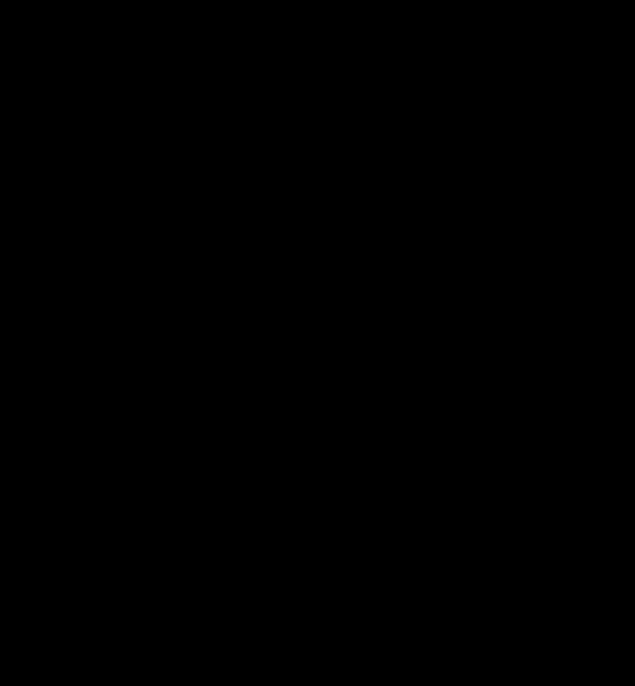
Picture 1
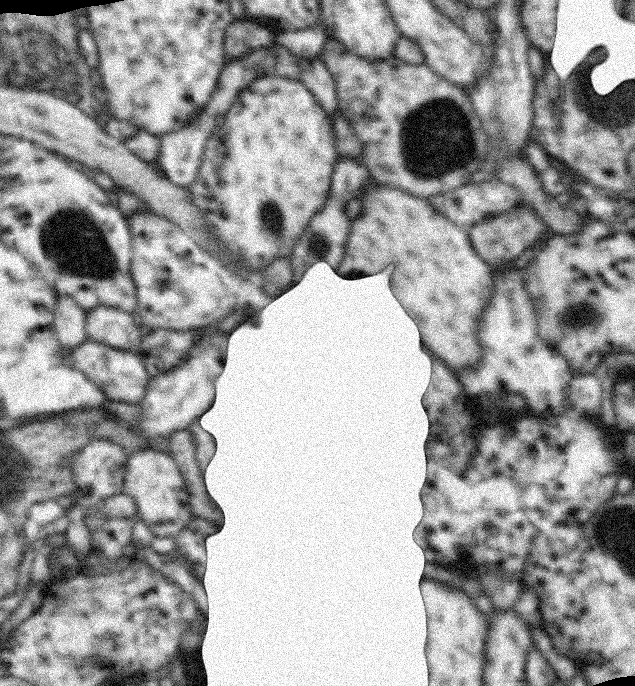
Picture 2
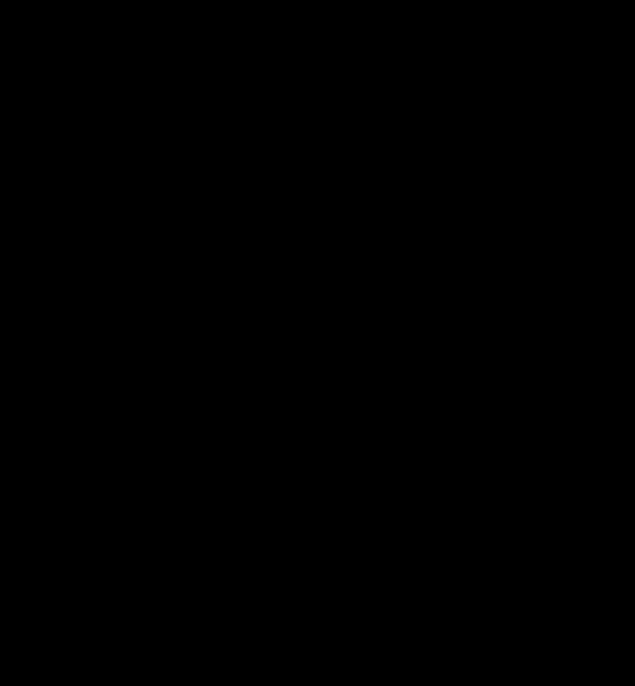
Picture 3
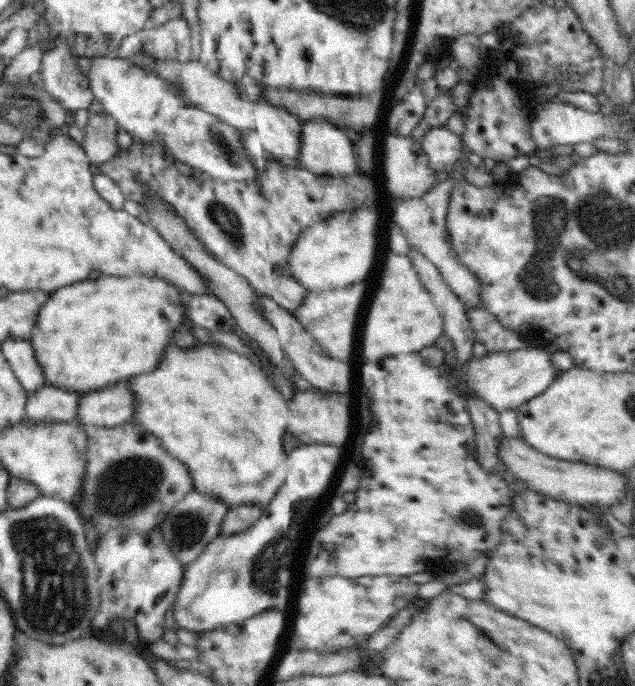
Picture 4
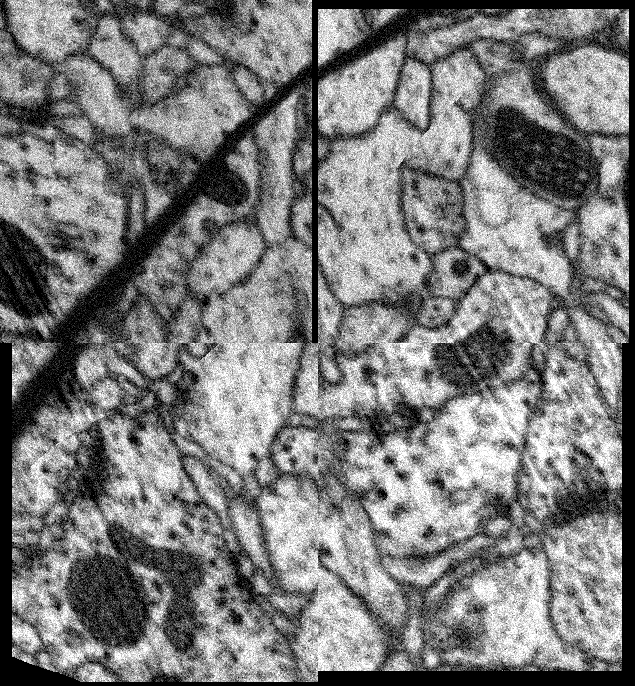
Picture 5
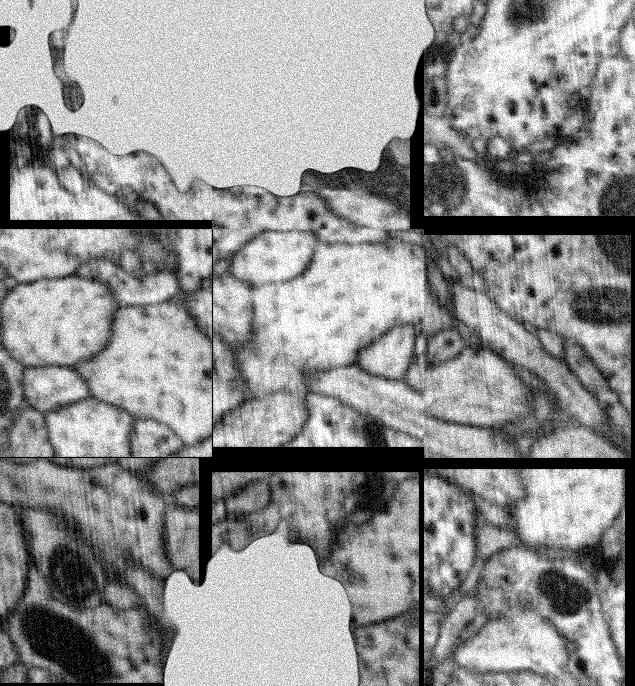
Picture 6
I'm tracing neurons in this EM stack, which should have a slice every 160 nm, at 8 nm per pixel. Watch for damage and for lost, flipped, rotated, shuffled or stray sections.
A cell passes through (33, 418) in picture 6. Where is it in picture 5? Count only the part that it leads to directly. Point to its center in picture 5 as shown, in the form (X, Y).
(496, 59)

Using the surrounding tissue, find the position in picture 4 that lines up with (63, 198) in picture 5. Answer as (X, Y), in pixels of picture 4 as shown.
(251, 20)

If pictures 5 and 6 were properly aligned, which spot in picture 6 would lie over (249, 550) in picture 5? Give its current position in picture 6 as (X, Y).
(540, 356)

